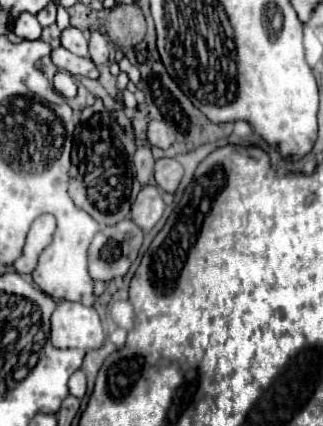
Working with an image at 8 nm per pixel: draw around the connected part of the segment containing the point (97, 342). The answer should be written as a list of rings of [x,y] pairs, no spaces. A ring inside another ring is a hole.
[[[59,302],[51,316],[51,342],[55,348],[101,348],[105,332],[97,310],[79,302]]]

